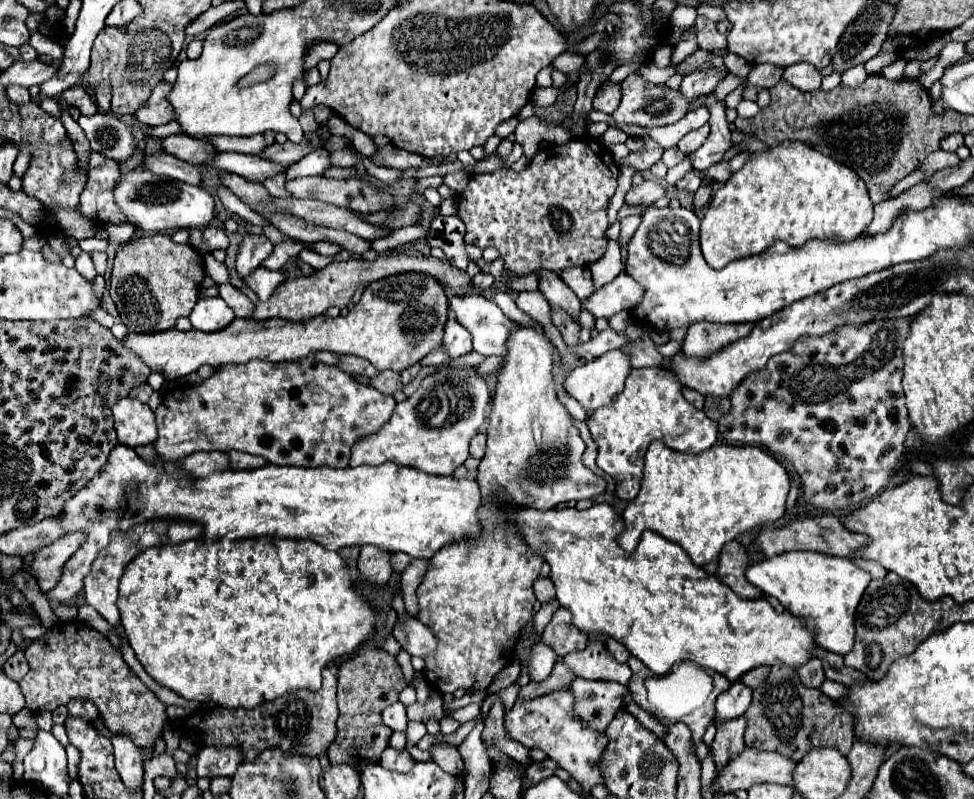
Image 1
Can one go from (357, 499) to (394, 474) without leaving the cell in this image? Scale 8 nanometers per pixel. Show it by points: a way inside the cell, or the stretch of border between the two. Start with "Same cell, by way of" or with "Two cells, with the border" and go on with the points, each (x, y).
Same cell, by way of (375, 489)

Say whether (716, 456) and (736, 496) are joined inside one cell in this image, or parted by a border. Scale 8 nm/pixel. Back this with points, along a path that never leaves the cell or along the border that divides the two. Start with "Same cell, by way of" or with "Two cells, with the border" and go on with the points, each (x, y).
Same cell, by way of (724, 476)

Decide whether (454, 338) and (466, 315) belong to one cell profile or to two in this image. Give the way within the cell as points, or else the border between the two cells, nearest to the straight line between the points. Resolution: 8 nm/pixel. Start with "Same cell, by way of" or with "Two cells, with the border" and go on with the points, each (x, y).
Two cells, with the border (448, 319), (456, 319), (456, 321), (458, 321), (460, 325), (465, 327), (466, 330), (469, 330), (469, 333), (472, 337), (472, 346), (474, 350)

